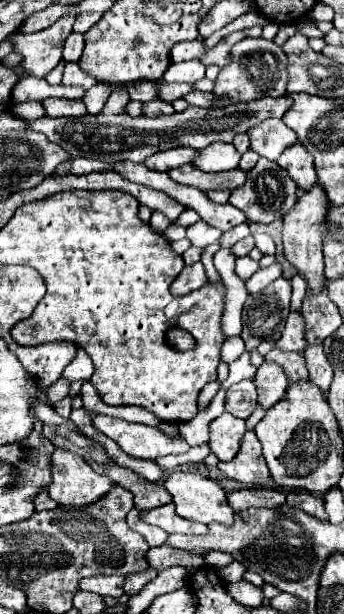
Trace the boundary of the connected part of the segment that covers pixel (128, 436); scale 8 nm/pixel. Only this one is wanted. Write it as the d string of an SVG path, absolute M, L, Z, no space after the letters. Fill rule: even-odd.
M103 414L95 416L93 424L99 432L115 440L119 448L133 458L155 460L165 454L183 454L189 450L189 444L183 438L173 440L153 426L131 424L131 422L109 418Z

